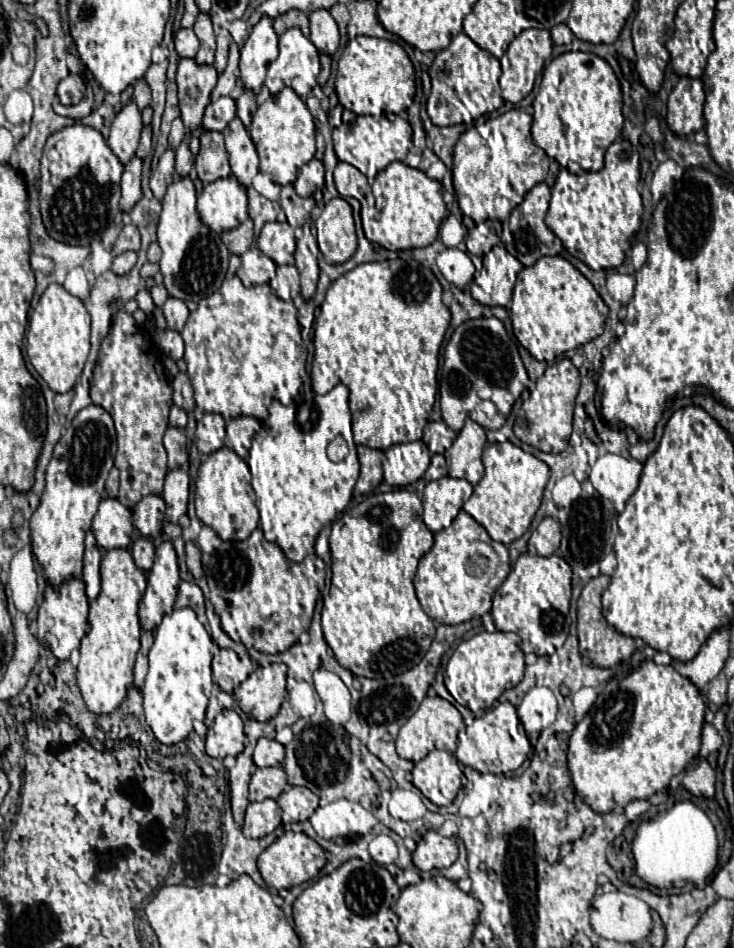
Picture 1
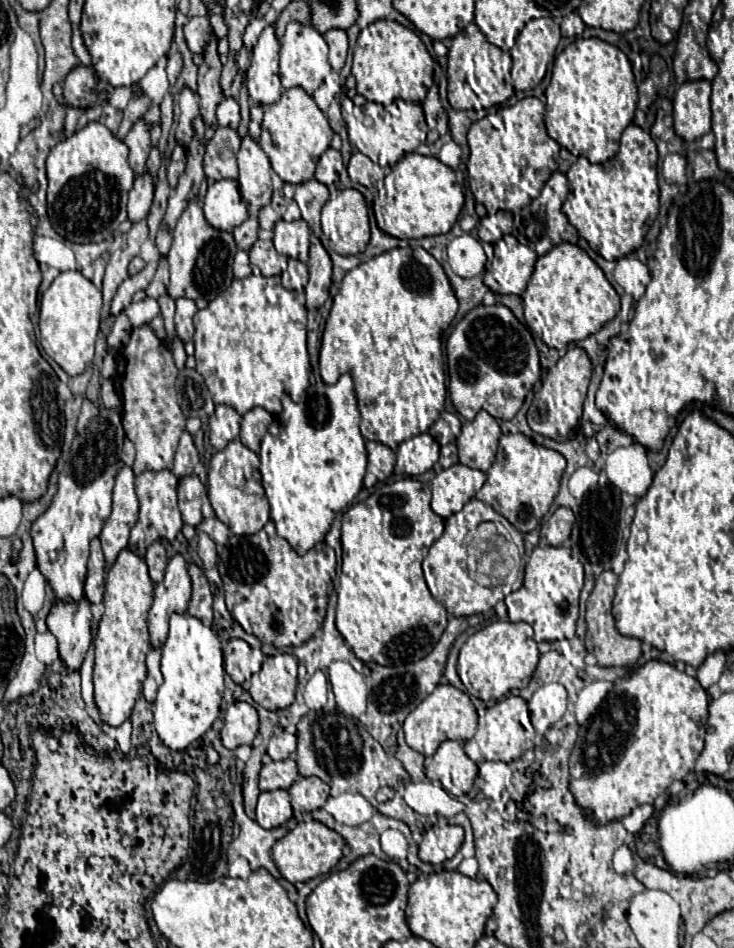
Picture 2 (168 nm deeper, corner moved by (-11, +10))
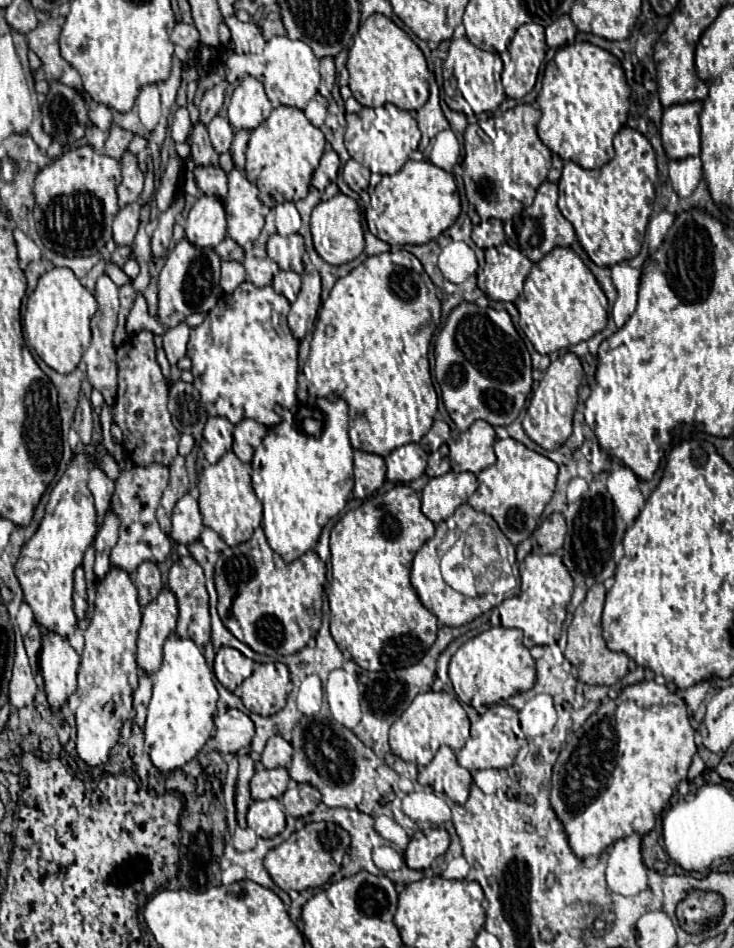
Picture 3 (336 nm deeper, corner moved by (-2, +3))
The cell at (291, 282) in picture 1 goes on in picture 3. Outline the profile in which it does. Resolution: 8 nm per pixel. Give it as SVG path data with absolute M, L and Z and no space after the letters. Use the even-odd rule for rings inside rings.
M291 270L279 271L272 281L272 287L279 295L285 295L287 300L293 303L301 288L301 276Z

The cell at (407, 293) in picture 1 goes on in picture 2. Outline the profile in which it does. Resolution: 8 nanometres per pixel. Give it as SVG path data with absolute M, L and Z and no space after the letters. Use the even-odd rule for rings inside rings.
M422 246L388 250L366 260L344 276L326 319L320 348L320 376L326 384L336 384L336 378L342 374L352 376L362 414L360 432L366 440L374 440L396 450L400 442L408 440L408 436L428 432L428 428L436 422L448 393L440 338L444 328L448 328L454 320L456 310L458 300L442 266Z

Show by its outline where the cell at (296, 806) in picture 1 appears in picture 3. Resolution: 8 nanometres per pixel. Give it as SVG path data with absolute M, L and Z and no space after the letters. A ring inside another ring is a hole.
M295 783L285 791L281 803L287 809L287 816L305 817L317 809L321 803L321 793L309 783Z

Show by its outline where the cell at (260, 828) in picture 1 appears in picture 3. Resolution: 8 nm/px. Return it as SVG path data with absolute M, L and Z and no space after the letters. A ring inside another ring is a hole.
M267 799L267 801L253 801L247 813L249 827L259 837L275 837L285 829L285 815L283 815L283 803L279 799Z

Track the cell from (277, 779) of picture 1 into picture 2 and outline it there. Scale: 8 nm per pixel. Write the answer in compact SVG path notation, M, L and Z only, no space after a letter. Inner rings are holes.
M292 758L280 760L280 762L270 762L262 766L260 772L260 790L288 790L294 780L298 778L298 768Z

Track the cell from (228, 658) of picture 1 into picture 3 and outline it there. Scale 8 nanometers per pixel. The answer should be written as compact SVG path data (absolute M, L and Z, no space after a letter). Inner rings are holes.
M221 647L215 656L213 664L214 674L223 687L235 691L235 687L254 671L254 661L232 647ZM225 653L225 655L223 655Z

